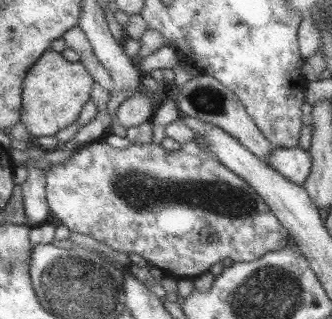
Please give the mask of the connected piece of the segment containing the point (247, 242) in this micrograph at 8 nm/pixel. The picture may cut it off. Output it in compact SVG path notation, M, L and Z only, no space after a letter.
M192 139L183 142L176 151L166 151L162 145L154 143L131 144L124 149L110 147L104 140L96 140L86 143L74 150L72 155L60 164L49 165L45 171L45 200L49 213L60 222L66 225L71 232L84 234L104 242L106 246L124 254L138 254L148 263L158 267L164 275L175 276L176 278L195 278L199 274L208 271L208 268L223 258L230 258L233 262L248 262L256 260L260 256L280 250L288 242L288 231L282 227L278 219L270 212L268 206L262 201L262 197L251 190L250 185L245 183L238 175L222 166L218 159L210 152L198 147L198 143Z

